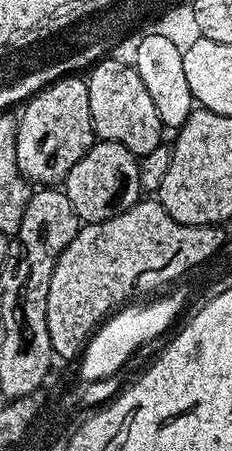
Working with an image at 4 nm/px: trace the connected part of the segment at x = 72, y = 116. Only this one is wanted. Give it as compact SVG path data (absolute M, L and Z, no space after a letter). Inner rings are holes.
M67 75L28 98L16 121L16 170L21 178L40 187L63 182L65 175L94 144L89 119L88 82L80 75Z

